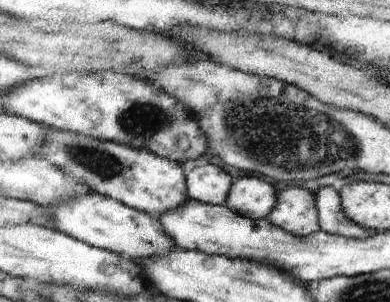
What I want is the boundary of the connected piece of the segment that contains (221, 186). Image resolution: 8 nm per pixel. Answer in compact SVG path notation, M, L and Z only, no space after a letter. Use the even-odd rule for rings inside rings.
M219 164L196 165L187 176L187 196L198 202L226 206L232 177Z

